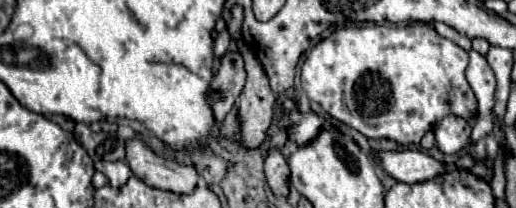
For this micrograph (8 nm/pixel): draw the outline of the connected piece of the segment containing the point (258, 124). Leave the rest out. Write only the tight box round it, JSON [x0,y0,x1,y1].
[237,41,277,147]

